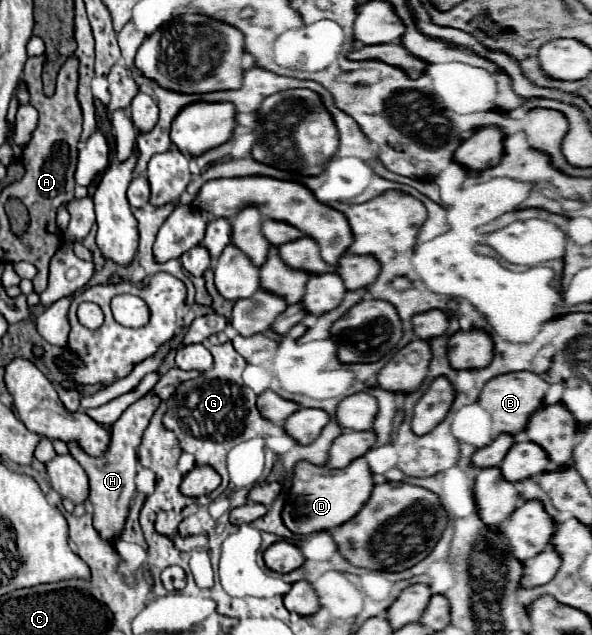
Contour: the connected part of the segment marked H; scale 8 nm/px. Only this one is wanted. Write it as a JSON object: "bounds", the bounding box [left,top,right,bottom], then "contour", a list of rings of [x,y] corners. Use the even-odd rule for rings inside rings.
{"bounds":[68,399,160,545],"contour":[[[138,399],[134,405],[130,405],[120,419],[114,423],[112,431],[112,445],[108,449],[108,457],[90,457],[84,451],[78,451],[78,443],[68,443],[70,455],[78,459],[78,463],[84,467],[88,479],[90,479],[90,505],[92,505],[92,525],[98,531],[100,539],[108,541],[110,545],[116,543],[116,539],[122,535],[128,513],[130,513],[130,499],[136,491],[134,477],[136,477],[136,451],[140,447],[142,431],[146,429],[146,423],[150,421],[150,415],[154,413],[154,407],[160,405],[160,399]]]}

